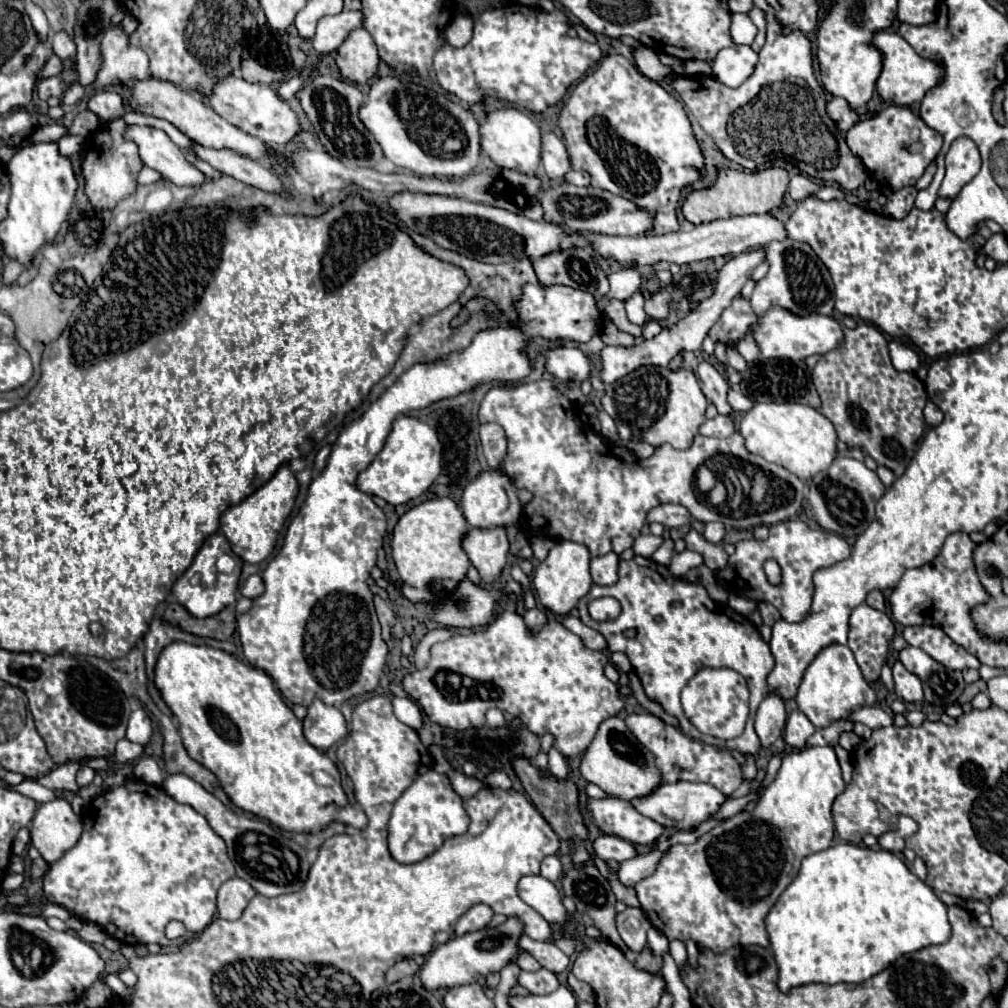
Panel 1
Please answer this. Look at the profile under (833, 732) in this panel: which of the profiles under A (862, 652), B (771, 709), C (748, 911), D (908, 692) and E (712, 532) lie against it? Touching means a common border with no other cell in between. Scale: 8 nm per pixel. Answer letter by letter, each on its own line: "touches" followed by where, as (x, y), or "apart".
A: apart
B: apart
C: touches (820, 746)
D: apart
E: apart

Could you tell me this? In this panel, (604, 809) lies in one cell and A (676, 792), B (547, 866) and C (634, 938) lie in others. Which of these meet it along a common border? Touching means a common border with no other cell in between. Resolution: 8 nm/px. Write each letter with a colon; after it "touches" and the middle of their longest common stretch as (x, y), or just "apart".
A: touches (648, 817)
B: apart
C: apart

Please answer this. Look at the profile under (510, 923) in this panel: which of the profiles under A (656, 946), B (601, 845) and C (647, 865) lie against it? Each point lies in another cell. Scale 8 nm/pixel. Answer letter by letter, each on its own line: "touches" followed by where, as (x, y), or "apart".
A: apart
B: apart
C: apart

